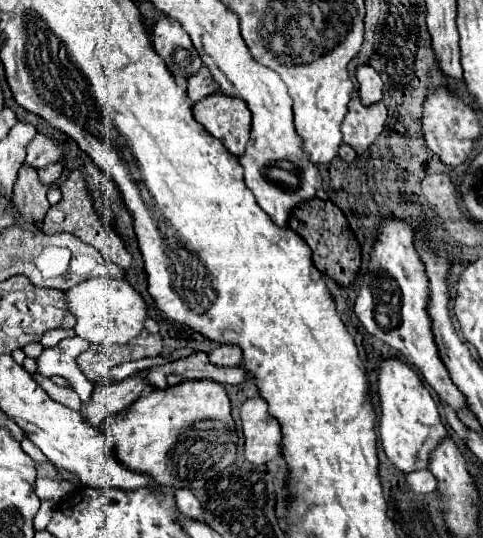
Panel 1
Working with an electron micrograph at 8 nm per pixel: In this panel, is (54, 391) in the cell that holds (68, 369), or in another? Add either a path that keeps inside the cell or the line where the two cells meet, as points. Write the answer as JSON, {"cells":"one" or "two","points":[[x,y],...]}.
{"cells":"two","points":[[70,385],[73,387],[73,390],[75,390],[75,392],[77,392],[77,394],[79,395],[82,404]]}

